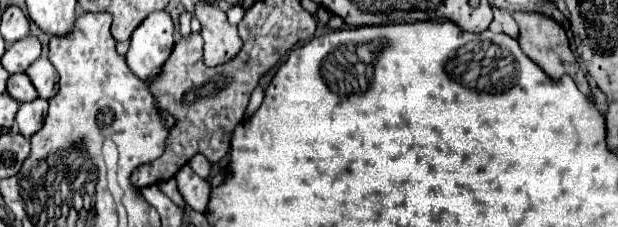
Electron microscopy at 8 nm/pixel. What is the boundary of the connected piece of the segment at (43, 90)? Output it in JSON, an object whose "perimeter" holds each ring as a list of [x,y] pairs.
{"perimeter":[[[39,58],[35,60],[29,68],[27,68],[27,76],[31,78],[33,86],[37,88],[37,94],[45,100],[53,98],[57,92],[57,70],[53,68],[53,64],[49,62],[49,58]]]}

